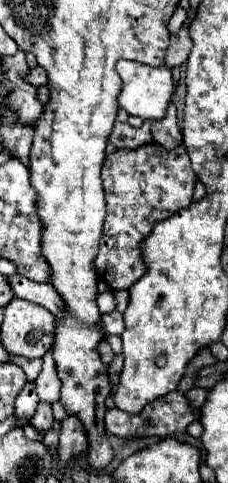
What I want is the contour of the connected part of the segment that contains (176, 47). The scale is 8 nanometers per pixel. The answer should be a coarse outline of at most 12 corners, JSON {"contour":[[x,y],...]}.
{"contour":[[184,24],[174,36],[166,54],[166,66],[182,66],[192,50]]}

